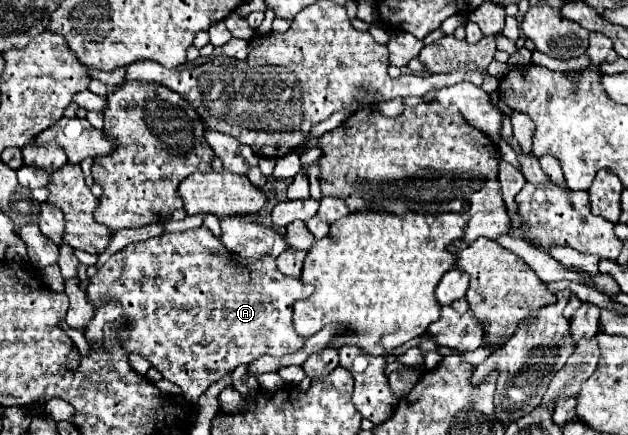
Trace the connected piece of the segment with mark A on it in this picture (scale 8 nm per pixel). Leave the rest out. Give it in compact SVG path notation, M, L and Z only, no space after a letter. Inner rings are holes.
M195 228L195 230L187 230L187 232L168 233L165 232L157 238L149 238L145 242L135 242L135 244L129 244L125 246L123 250L115 252L99 270L97 274L89 280L87 284L87 296L93 300L93 302L99 302L101 306L95 310L95 316L93 320L87 324L85 328L85 338L91 346L101 346L105 336L103 336L103 330L107 324L113 324L115 326L115 336L117 336L117 342L121 344L121 348L125 348L127 354L131 352L137 352L141 356L145 356L153 368L157 368L165 380L177 384L181 390L183 390L183 396L187 402L197 402L199 396L205 392L205 384L213 384L217 380L221 380L225 374L233 372L237 366L241 364L249 364L253 362L257 356L261 354L271 354L271 356L285 356L289 352L297 352L301 346L303 346L303 338L295 332L293 328L293 304L297 298L305 298L305 296L311 295L315 288L309 284L303 284L300 278L287 278L285 274L281 274L275 266L275 258L273 256L263 256L259 260L245 260L241 256L237 256L235 252L229 252L223 248L223 244L219 242L219 238L209 230L209 228ZM119 318L125 318L125 324L117 324Z

